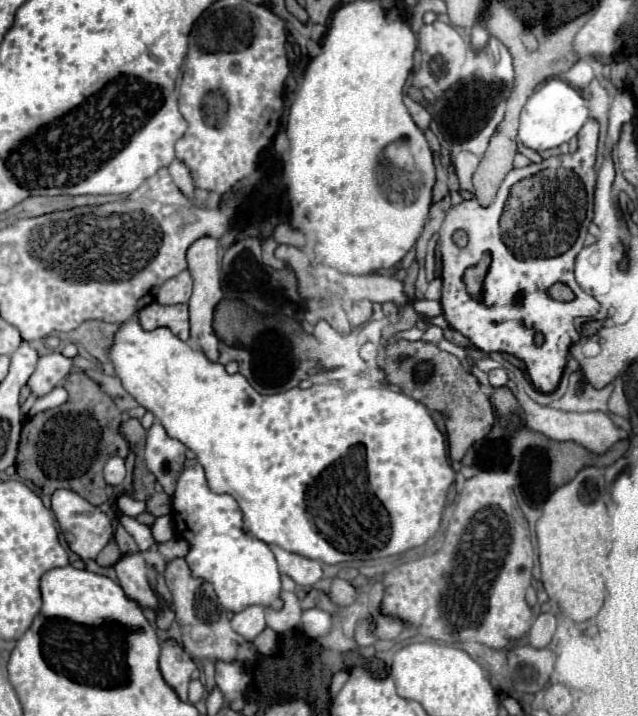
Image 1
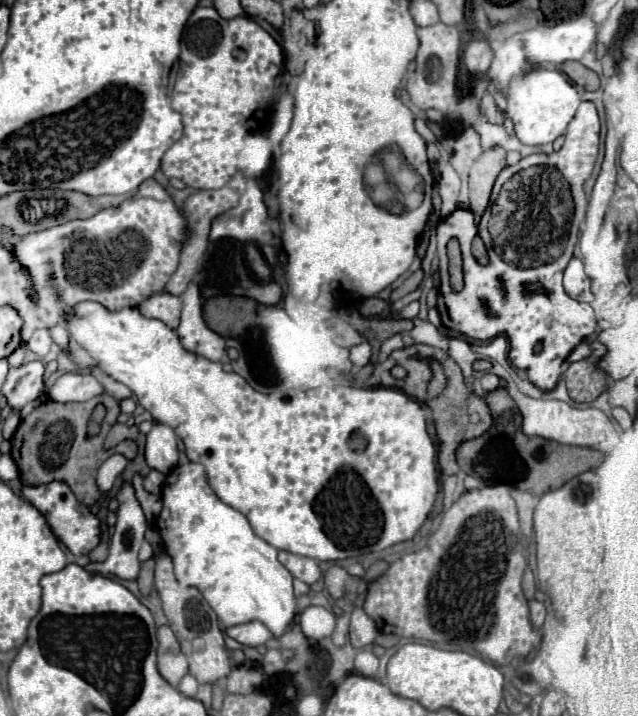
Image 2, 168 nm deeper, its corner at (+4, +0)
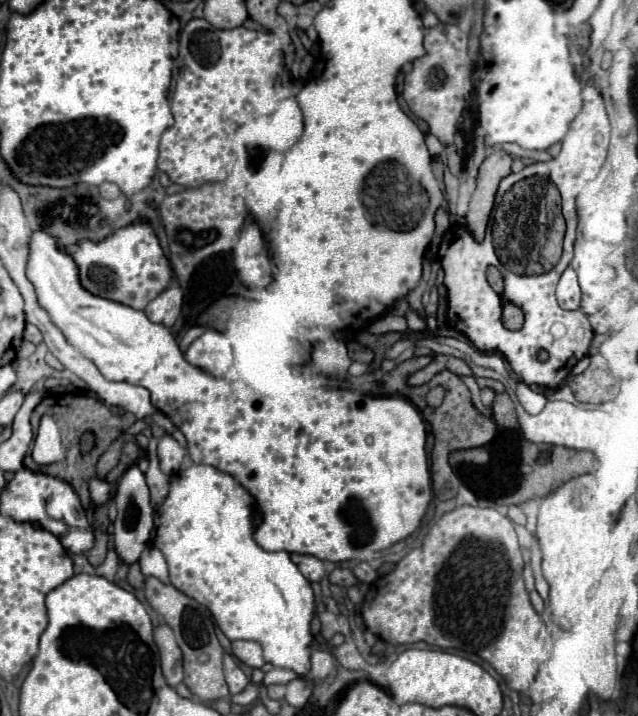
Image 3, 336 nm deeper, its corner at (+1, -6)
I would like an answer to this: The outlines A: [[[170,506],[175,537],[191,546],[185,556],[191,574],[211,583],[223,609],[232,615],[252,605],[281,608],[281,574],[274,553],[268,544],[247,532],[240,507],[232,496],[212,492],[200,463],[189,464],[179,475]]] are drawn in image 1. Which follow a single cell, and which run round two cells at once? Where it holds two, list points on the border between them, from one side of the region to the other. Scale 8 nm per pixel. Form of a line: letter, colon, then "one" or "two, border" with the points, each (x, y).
A: one

